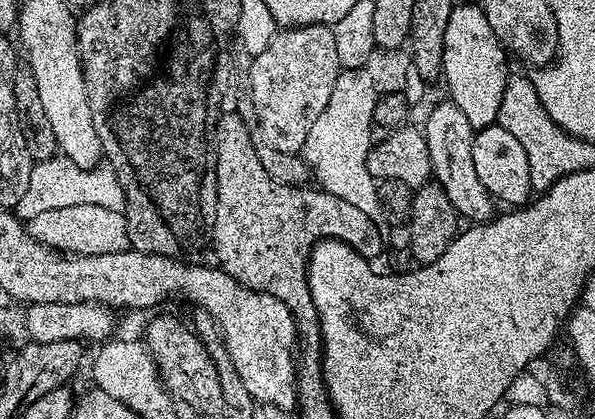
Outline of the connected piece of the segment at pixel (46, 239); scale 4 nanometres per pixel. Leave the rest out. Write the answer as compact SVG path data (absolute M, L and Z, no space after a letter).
M73 204L73 208L53 208L53 212L41 212L29 219L25 229L35 241L53 250L62 250L64 254L112 254L131 245L126 213L101 208L97 204Z

